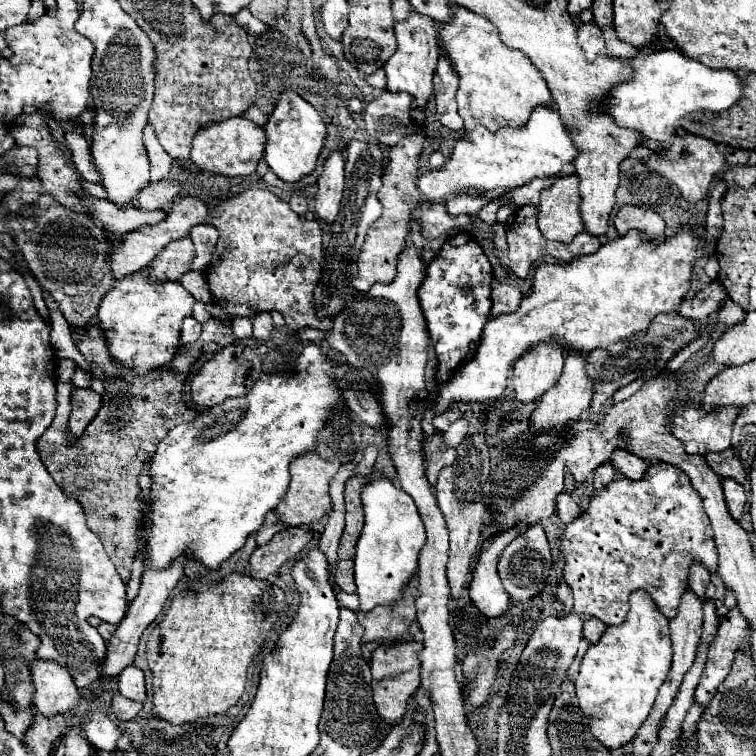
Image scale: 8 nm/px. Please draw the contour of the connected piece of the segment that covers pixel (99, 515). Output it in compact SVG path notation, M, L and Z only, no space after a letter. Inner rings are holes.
M180 347L180 353L166 367L158 367L146 375L134 375L132 371L126 371L120 377L106 379L102 407L82 437L74 439L72 445L66 443L66 427L58 427L56 423L56 427L50 425L50 431L38 439L36 447L42 463L62 487L62 491L78 499L90 531L94 531L104 543L104 549L124 583L130 581L130 571L142 533L144 501L138 479L168 431L178 423L196 419L200 415L188 407L182 397L190 367L200 355L202 351L196 347Z

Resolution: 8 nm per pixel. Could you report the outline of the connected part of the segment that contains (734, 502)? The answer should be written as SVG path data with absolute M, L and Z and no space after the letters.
M722 477L722 485L724 485L724 497L726 497L726 503L728 503L732 517L740 519L744 513L744 503L746 503L744 487L730 477Z

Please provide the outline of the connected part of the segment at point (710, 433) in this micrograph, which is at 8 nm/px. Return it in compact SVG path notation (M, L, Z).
M680 403L672 417L672 433L684 444L685 450L706 455L730 447L734 421L742 409L722 407L716 413L706 413L702 407Z

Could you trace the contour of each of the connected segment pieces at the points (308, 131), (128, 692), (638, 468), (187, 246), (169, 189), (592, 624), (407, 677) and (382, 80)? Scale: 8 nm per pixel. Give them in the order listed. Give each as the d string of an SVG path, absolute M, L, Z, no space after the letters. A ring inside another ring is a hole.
M290 89L280 91L264 129L266 129L268 167L282 181L288 181L288 183L298 181L316 167L316 159L318 159L318 153L320 153L320 149L324 145L324 137L326 137L326 125L320 119L318 111L306 99L302 99L296 91L290 91Z
M128 665L118 677L118 689L124 697L132 701L146 701L146 687L144 687L144 673L136 665Z
M616 449L612 455L610 455L610 463L622 471L626 477L630 479L640 479L644 475L644 471L648 469L646 461L636 457L634 453L630 453L628 449Z
M190 237L176 239L168 243L162 253L158 253L158 259L150 263L150 277L156 281L166 279L180 279L184 273L190 271L194 259L194 245Z
M164 180L152 182L138 195L140 209L142 211L161 209L165 204L172 203L178 192L178 186L171 185ZM150 197L152 201L148 201Z
M590 617L590 619L584 623L584 637L586 637L590 643L596 643L596 641L602 637L604 629L606 629L606 625L604 625L600 619Z
M406 641L406 643L396 643L396 645L390 645L390 647L380 645L372 653L370 669L372 669L374 705L376 705L376 711L378 711L380 719L384 719L390 725L400 723L400 719L406 713L408 699L420 687L420 659L418 659L420 651L422 651L422 643Z
M382 67L376 69L372 75L366 75L366 83L372 85L376 91L384 91L386 89L386 75L384 75Z

